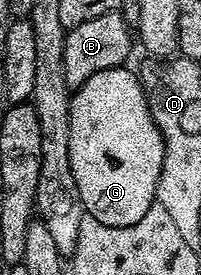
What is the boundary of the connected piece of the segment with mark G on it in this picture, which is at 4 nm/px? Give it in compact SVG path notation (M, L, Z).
M117 66L96 76L88 76L82 86L73 91L70 100L70 163L76 188L80 192L82 209L100 224L131 226L148 212L156 200L160 168L166 159L166 145L162 133L150 115L146 103L148 90L142 79L126 66Z

